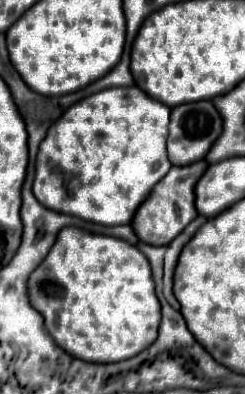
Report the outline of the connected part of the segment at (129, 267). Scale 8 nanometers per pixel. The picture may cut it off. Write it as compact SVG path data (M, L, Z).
M64 227L46 259L30 275L30 301L44 315L46 329L70 355L92 363L112 363L138 355L150 347L158 335L160 301L146 255L124 239L88 233L78 227Z

